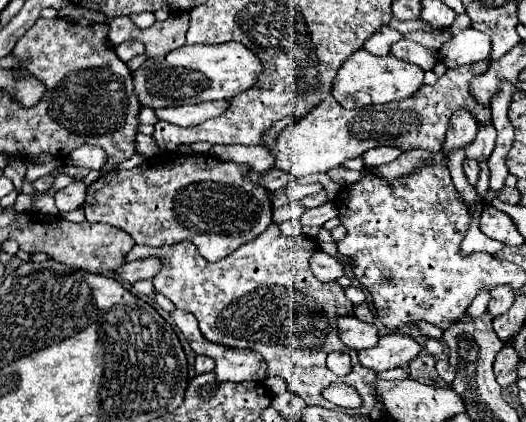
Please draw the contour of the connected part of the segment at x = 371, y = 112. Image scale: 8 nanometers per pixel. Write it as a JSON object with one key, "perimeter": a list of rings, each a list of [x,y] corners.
{"perimeter":[[[481,60],[479,64],[449,68],[433,86],[421,86],[411,98],[401,102],[375,104],[359,110],[341,108],[339,102],[321,102],[305,118],[281,130],[275,146],[271,148],[275,166],[289,174],[305,176],[311,172],[327,172],[337,168],[345,160],[363,156],[367,150],[377,146],[395,146],[401,152],[417,148],[437,152],[455,108],[467,108],[475,116],[479,128],[483,128],[483,124],[491,124],[491,108],[485,104],[475,104],[469,92],[471,80],[479,76],[479,72],[487,72],[487,64],[489,60]]]}

